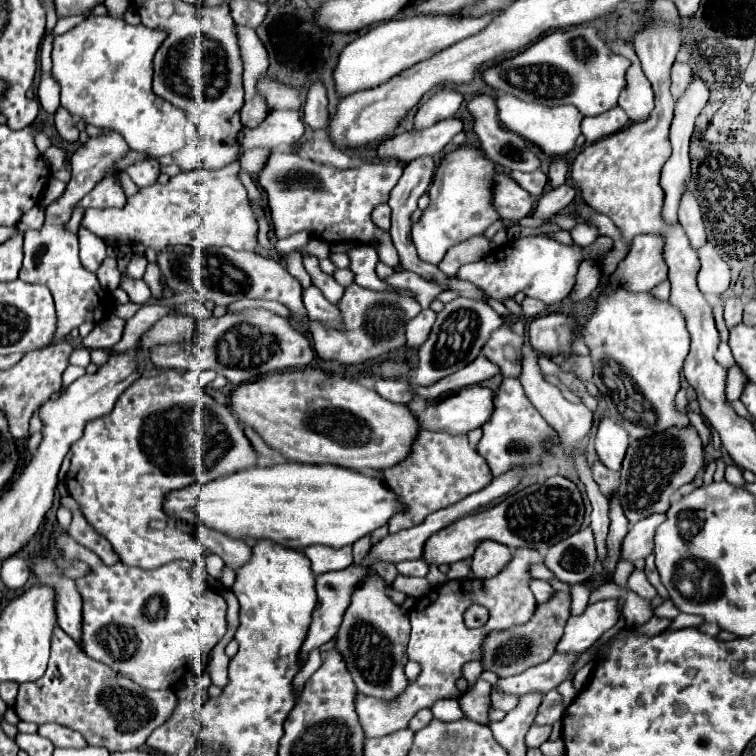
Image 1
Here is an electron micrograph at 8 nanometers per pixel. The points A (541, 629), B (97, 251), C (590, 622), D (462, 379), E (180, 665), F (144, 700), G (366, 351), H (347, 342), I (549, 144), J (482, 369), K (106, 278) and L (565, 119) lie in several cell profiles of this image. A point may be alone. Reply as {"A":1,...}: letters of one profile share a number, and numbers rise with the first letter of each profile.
{"A":1,"B":2,"C":3,"D":4,"E":5,"F":6,"G":7,"H":7,"I":8,"J":4,"K":9,"L":8}

